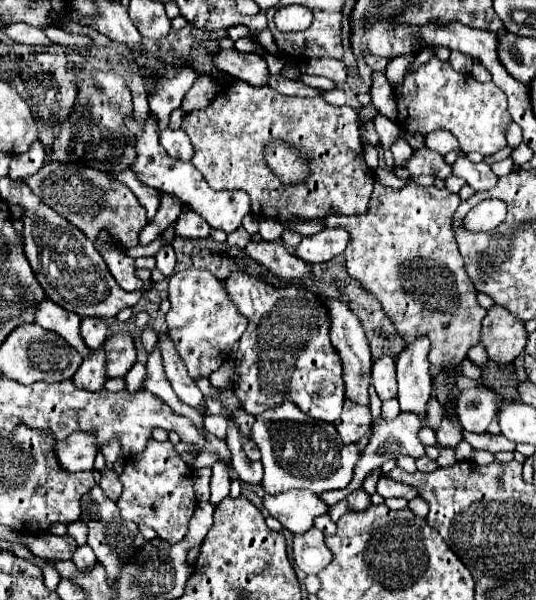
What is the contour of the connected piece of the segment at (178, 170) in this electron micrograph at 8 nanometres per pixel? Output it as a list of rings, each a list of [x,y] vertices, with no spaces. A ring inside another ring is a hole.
[[[149,115],[145,119],[143,127],[133,117],[125,117],[125,123],[127,123],[127,129],[131,129],[131,133],[135,137],[135,161],[131,163],[131,169],[143,185],[157,189],[159,193],[167,193],[167,195],[177,197],[185,207],[199,213],[213,229],[233,233],[241,227],[241,219],[251,213],[247,193],[243,193],[243,191],[213,191],[207,185],[207,181],[199,179],[199,171],[195,169],[193,163],[175,161],[175,159],[167,157],[167,151],[159,143],[159,131],[157,131],[157,123],[155,123],[153,115]]]

